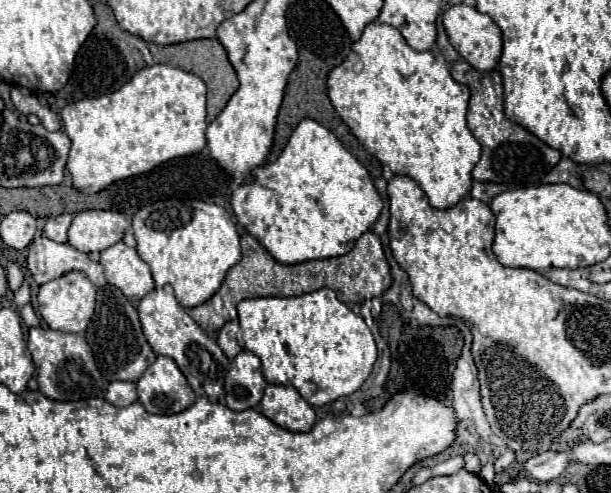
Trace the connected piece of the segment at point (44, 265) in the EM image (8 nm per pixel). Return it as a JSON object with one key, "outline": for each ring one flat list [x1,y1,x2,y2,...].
{"outline":[[36,236,28,246,28,270,38,284,56,280,58,276,82,270,94,286,104,286,106,278,100,262,90,260,88,254,78,252,70,244,58,244,46,236]]}

